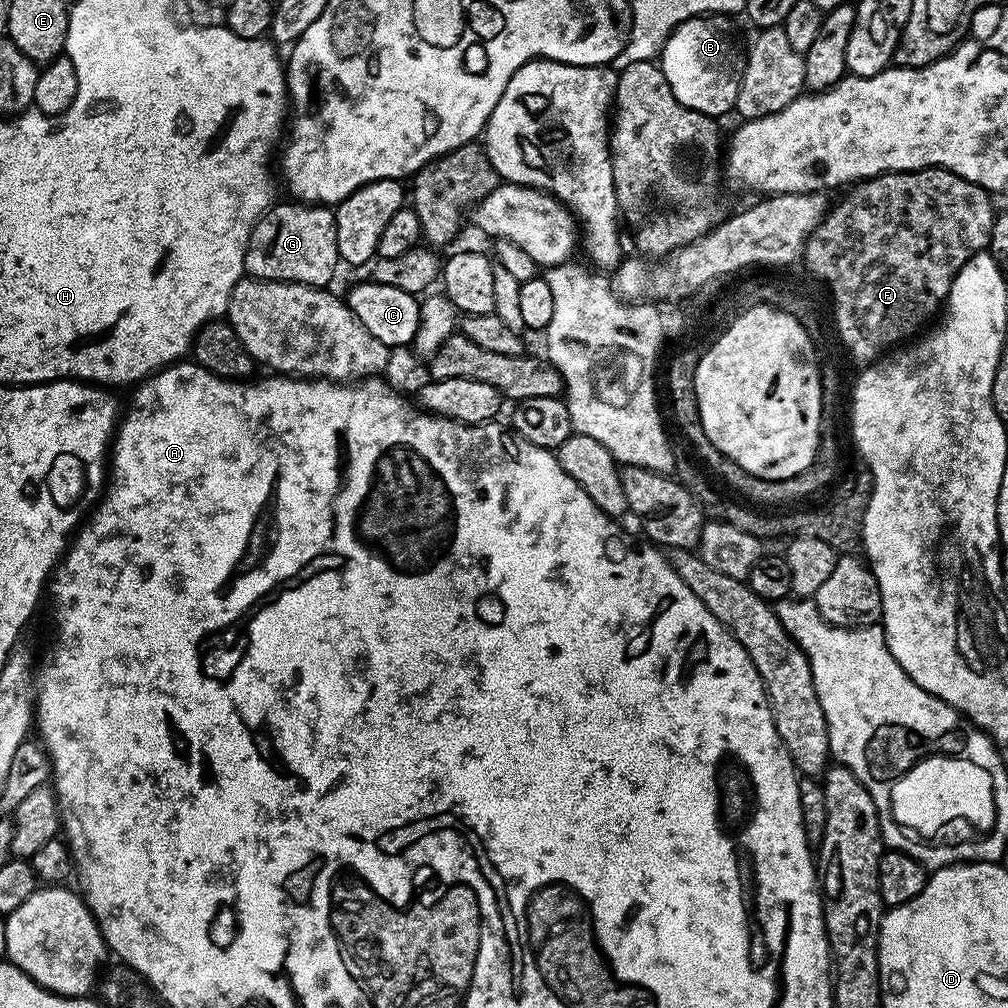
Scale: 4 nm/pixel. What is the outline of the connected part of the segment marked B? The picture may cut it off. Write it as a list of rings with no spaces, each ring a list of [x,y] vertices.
[[[715,8],[698,14],[690,14],[678,22],[672,31],[670,42],[662,57],[664,73],[670,78],[670,86],[674,86],[674,94],[682,98],[690,106],[698,106],[702,110],[728,114],[735,109],[742,98],[742,90],[746,86],[746,74],[750,74],[752,49],[754,47],[753,25],[749,17],[739,8]]]

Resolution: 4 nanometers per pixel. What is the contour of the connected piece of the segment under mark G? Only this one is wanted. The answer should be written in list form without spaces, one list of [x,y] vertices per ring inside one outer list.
[[[307,202],[273,203],[257,220],[246,246],[244,271],[253,280],[281,280],[324,288],[342,261],[338,254],[336,213],[331,207]]]

